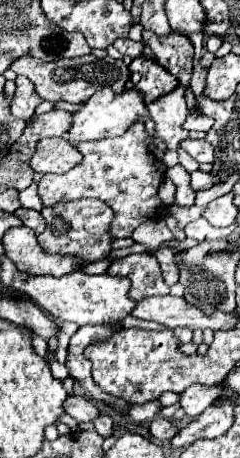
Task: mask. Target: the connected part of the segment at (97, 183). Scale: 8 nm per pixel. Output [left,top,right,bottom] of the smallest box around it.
[38,125,166,237]

